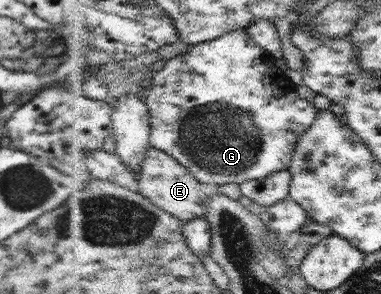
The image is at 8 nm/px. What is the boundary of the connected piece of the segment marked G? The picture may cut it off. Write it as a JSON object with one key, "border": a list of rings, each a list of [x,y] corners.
{"border":[[[248,29],[229,33],[214,41],[205,41],[201,44],[192,45],[185,54],[166,61],[166,66],[154,73],[154,82],[148,90],[147,102],[149,103],[152,116],[153,147],[162,149],[162,151],[166,151],[166,153],[176,157],[182,165],[190,169],[201,183],[208,188],[222,187],[228,185],[228,183],[240,183],[242,185],[248,180],[266,179],[266,177],[276,173],[289,170],[294,160],[294,154],[296,154],[296,148],[300,144],[300,138],[318,121],[318,117],[321,116],[321,109],[316,107],[313,101],[310,102],[308,99],[302,99],[298,95],[298,91],[296,91],[298,85],[288,79],[286,71],[282,71],[280,67],[272,65],[274,61],[276,61],[276,57],[266,51],[266,48],[262,47],[248,33]]]}

